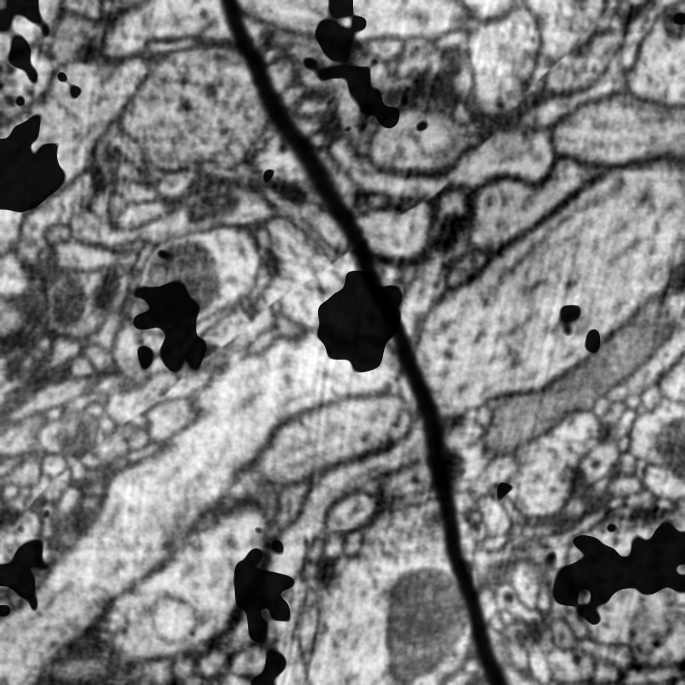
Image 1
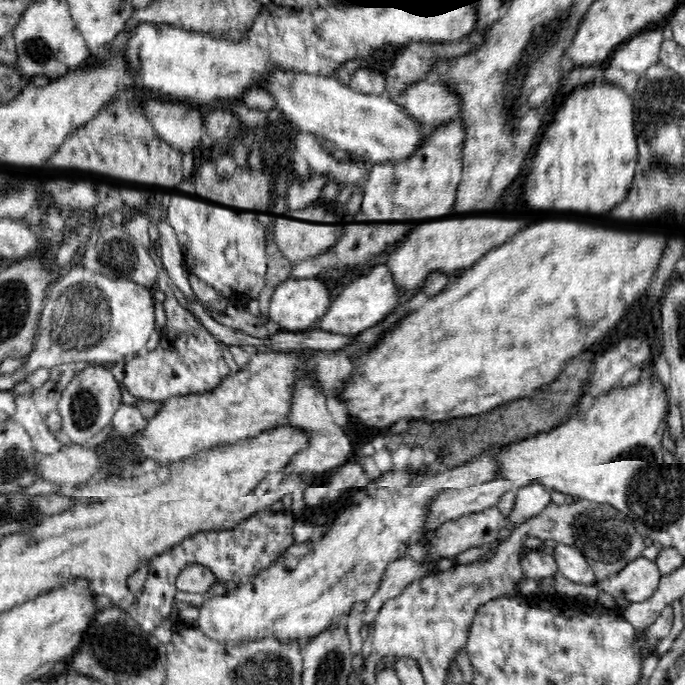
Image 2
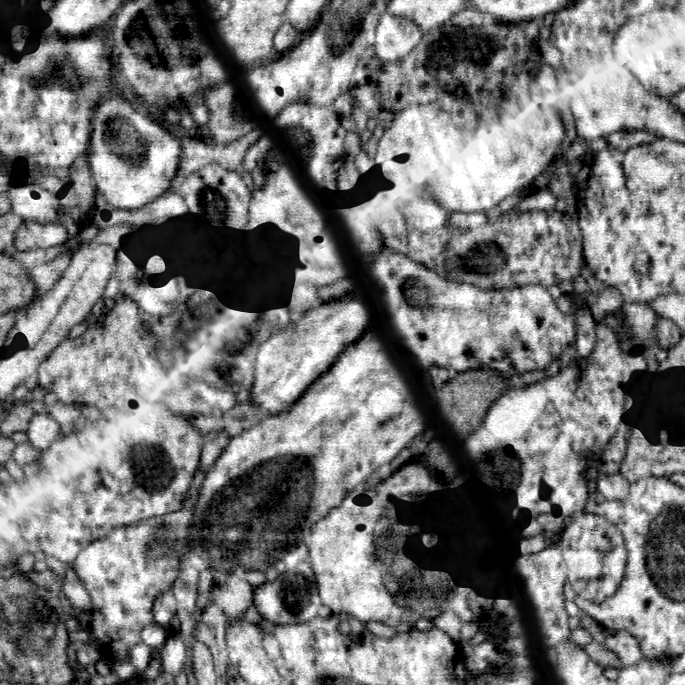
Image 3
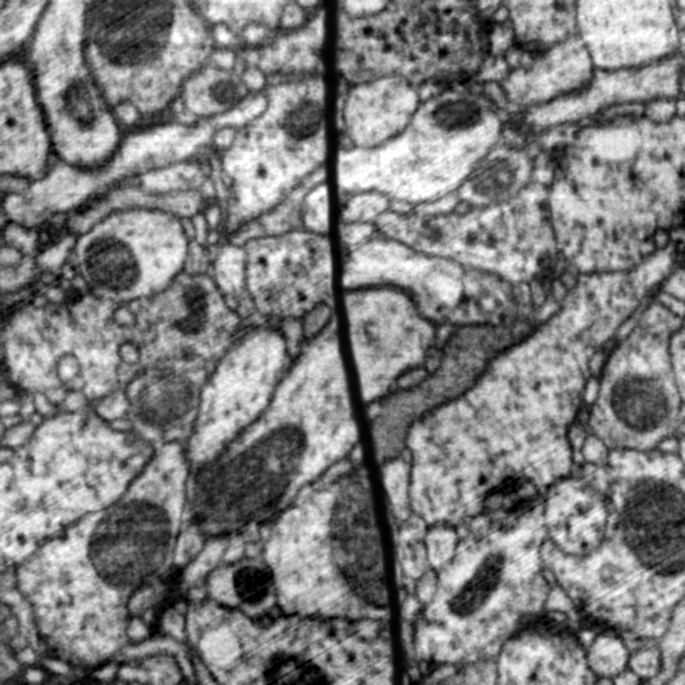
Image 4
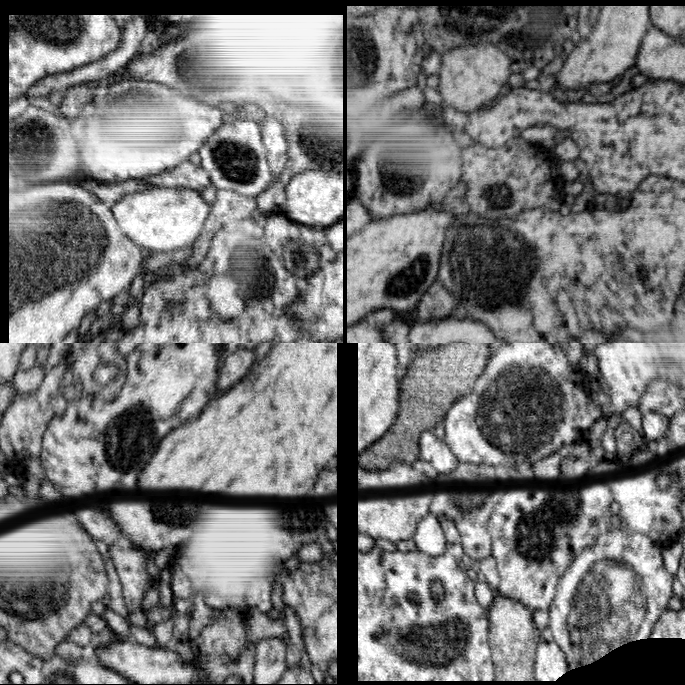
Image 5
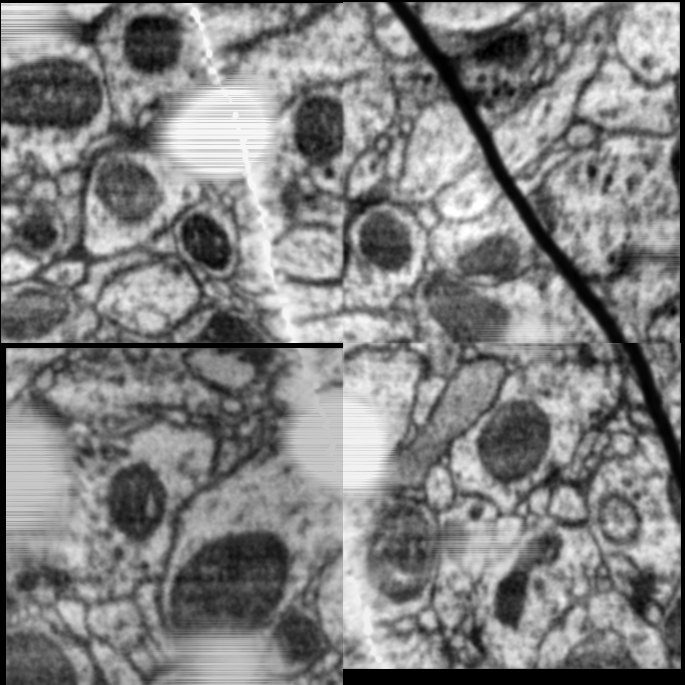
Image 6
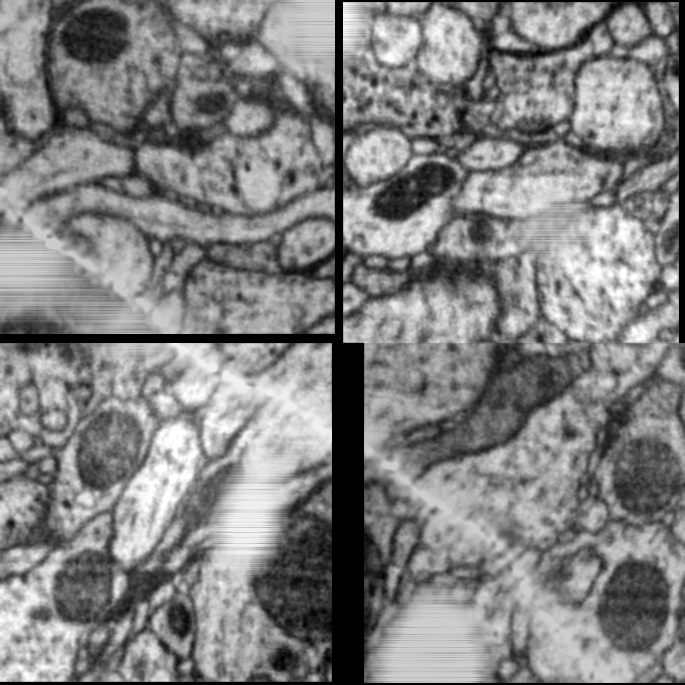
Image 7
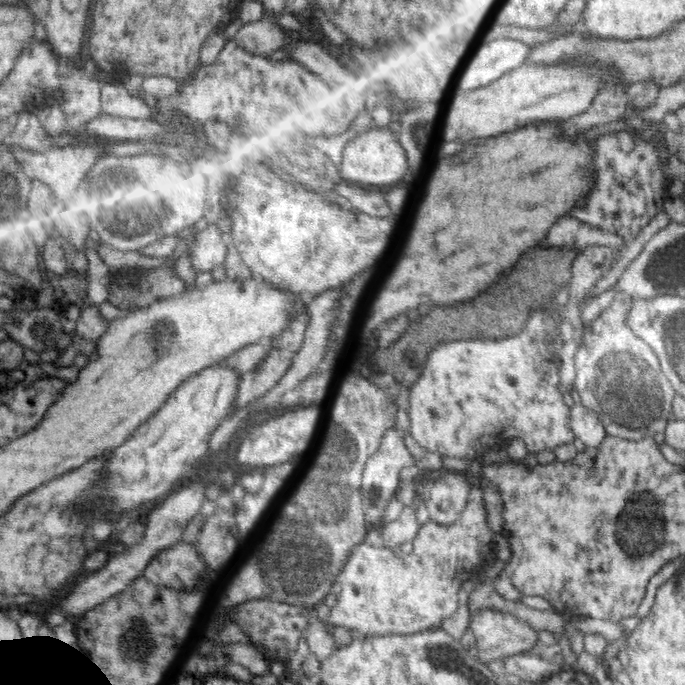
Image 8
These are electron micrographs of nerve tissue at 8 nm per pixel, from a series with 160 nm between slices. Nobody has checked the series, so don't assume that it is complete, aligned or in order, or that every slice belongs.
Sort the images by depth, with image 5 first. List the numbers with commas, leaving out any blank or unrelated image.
5, 6, 3, 4, 7, 8, 1, 2

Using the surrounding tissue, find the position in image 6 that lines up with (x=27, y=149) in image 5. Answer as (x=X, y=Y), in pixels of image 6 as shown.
(x=30, y=230)

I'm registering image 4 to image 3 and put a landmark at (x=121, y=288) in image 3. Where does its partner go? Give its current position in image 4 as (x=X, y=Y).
(x=89, y=275)

